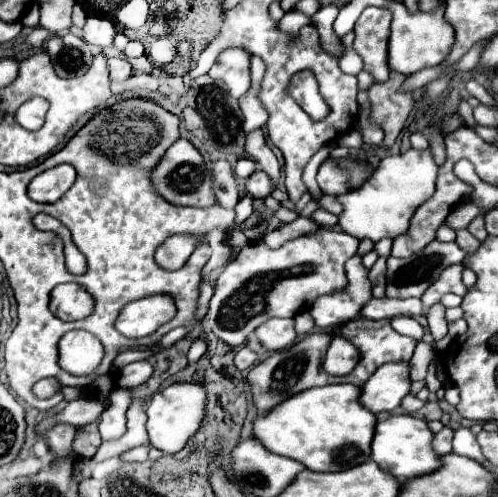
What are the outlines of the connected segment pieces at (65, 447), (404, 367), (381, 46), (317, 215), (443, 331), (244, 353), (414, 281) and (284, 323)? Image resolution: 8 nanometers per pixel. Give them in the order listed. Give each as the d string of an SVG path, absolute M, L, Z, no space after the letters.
M57 424L55 428L51 428L51 430L45 434L45 440L47 440L49 448L53 450L53 454L55 454L57 458L65 458L65 456L71 454L73 436L75 436L75 426Z
M409 360L389 362L377 368L377 372L363 386L363 404L367 404L367 408L371 408L371 412L375 414L397 408L411 390L409 370Z
M365 8L354 26L354 50L363 60L363 70L367 70L375 82L389 80L387 68L387 40L392 13L387 8Z
M317 208L311 218L313 218L317 224L321 224L321 226L335 226L335 224L337 224L337 216L331 214L331 212L325 212L323 208Z
M435 304L435 308L431 308L429 330L431 330L433 342L439 342L443 336L447 336L447 320L445 320L445 308L443 308L443 304Z
M243 346L243 348L237 352L237 356L235 356L235 366L237 366L239 370L247 370L247 368L251 368L257 360L259 360L259 356L257 356L255 352L251 352L247 346Z
M433 240L423 252L411 258L387 258L387 298L421 298L423 292L429 288L431 280L439 276L439 270L447 268L447 264L463 262L467 256L465 250L461 250L455 242L443 244L439 240Z
M271 318L255 330L259 342L269 350L277 352L291 346L297 338L295 320L293 318Z

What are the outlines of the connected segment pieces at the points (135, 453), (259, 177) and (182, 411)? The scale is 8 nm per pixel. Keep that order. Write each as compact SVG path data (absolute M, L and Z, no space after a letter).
M143 444L143 446L135 446L135 448L127 450L125 454L121 454L121 460L123 462L143 462L143 460L147 460L147 454L149 454L149 446Z
M253 172L245 182L245 190L253 198L265 198L271 194L271 180L267 180L265 172Z
M179 382L167 386L165 390L159 390L157 394L153 394L153 398L147 404L149 442L161 452L167 454L179 452L185 446L185 442L197 432L203 420L203 408L205 408L205 390L199 384Z

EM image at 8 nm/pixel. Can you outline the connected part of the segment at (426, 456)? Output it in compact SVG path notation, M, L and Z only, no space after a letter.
M381 416L379 424L375 426L373 436L373 454L371 458L399 480L411 480L417 476L425 476L441 468L441 456L433 450L433 432L429 430L427 422L415 416Z

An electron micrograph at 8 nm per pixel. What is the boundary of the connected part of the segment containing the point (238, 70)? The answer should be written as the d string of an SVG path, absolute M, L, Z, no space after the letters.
M239 48L225 50L208 72L208 76L213 82L227 84L229 94L233 98L241 98L251 86L249 54Z

